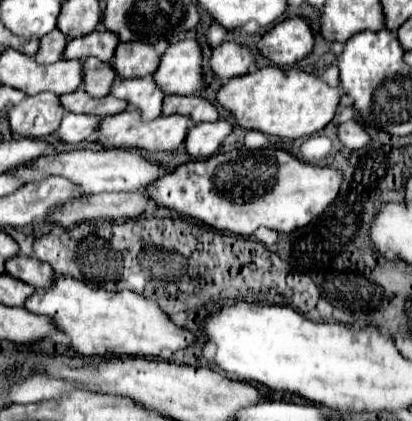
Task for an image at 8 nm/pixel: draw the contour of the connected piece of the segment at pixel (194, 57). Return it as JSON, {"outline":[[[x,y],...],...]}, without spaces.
{"outline":[[[194,37],[182,39],[166,49],[154,73],[154,79],[166,95],[196,95],[204,87],[202,49]]]}

